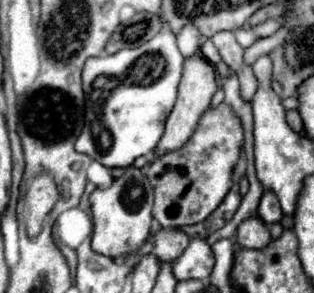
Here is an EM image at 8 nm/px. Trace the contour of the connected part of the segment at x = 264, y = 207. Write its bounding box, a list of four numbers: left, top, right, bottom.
[258,190,282,224]

